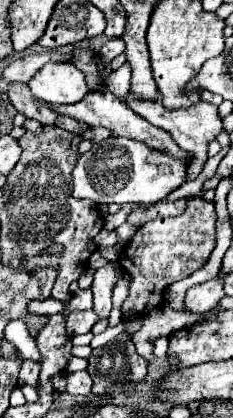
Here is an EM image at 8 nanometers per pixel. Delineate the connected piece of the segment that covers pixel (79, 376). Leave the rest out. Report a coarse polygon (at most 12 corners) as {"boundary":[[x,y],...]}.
{"boundary":[[87,371],[67,375],[67,393],[89,397],[93,379]]}

